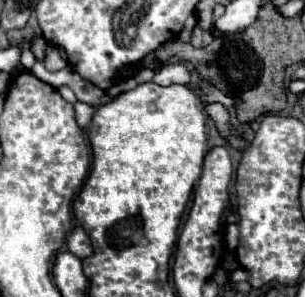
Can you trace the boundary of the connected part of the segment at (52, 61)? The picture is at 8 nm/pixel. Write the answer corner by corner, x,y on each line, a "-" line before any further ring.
48,44
48,46
46,46
46,56
44,56
44,66
46,66
50,72
58,72
58,70
62,70
62,68
68,66
68,64
66,64
64,56
60,54
60,48

